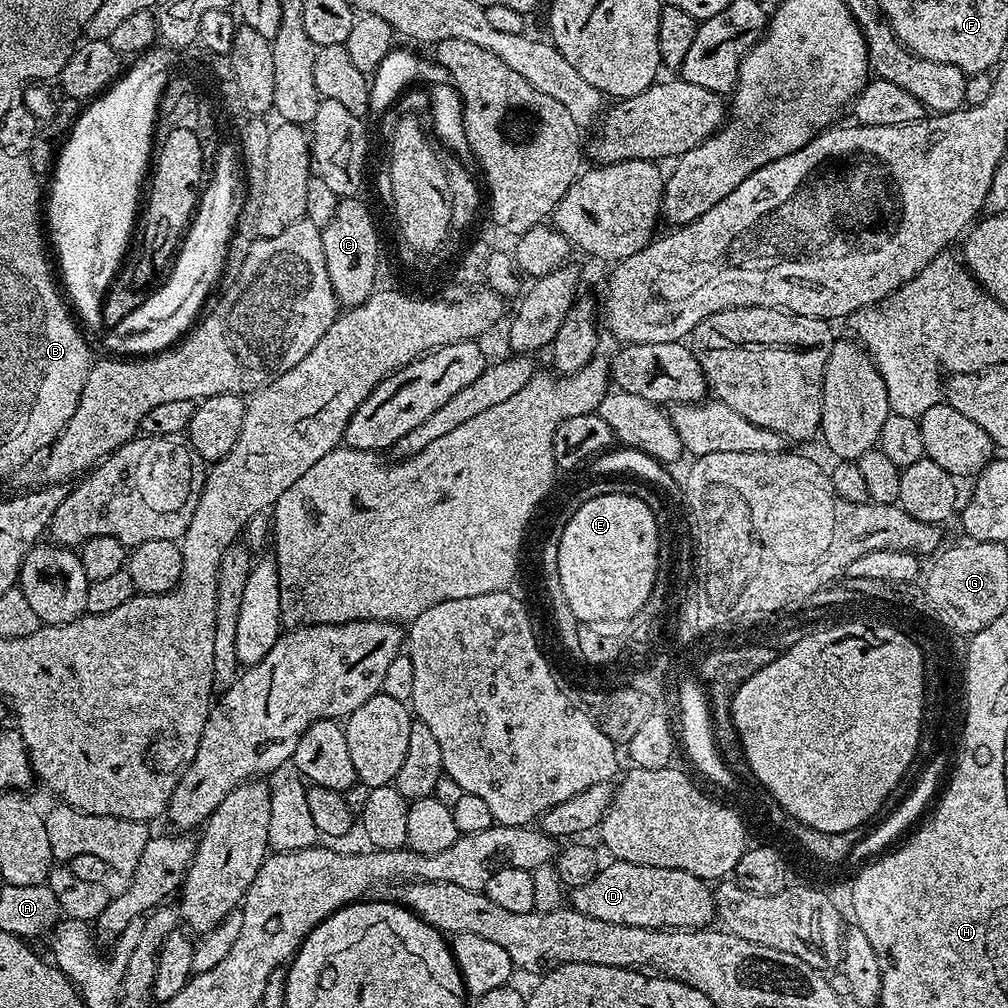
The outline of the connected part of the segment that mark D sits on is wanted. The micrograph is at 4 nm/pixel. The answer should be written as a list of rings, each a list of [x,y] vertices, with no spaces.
[[[621,860],[605,863],[593,881],[586,882],[586,886],[571,889],[570,906],[574,911],[590,918],[598,918],[598,922],[657,930],[704,930],[711,925],[708,924],[711,920],[717,919],[713,889],[694,874],[686,874],[686,870],[674,870],[666,866],[642,866],[638,862]]]

